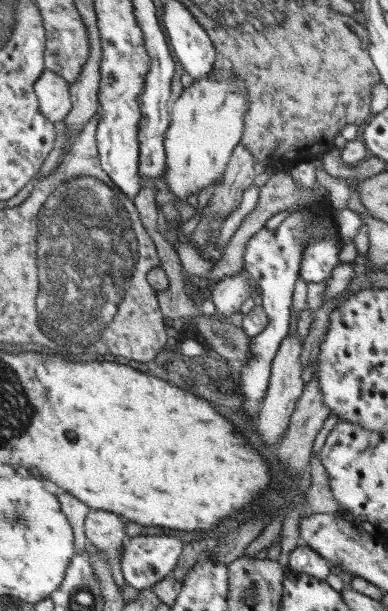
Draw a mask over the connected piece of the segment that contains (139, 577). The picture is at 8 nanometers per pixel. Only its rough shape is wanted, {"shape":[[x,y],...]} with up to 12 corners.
{"shape":[[129,538],[122,573],[147,590],[170,576],[183,543]]}

